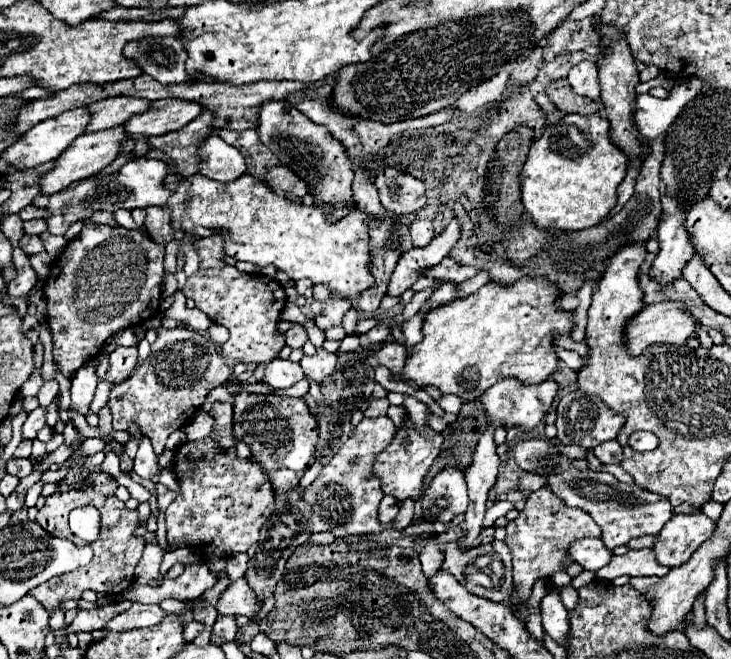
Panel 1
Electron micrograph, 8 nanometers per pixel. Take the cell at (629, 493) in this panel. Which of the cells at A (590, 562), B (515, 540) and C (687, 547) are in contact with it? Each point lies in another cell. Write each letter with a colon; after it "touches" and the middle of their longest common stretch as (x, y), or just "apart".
A: touches (605, 545)
B: touches (575, 507)
C: touches (665, 524)

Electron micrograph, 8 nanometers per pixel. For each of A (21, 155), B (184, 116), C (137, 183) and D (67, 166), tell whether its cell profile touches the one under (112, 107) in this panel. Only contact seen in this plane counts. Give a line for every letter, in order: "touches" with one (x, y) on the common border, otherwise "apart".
A: touches (89, 118)
B: touches (137, 113)
C: apart
D: touches (103, 129)

